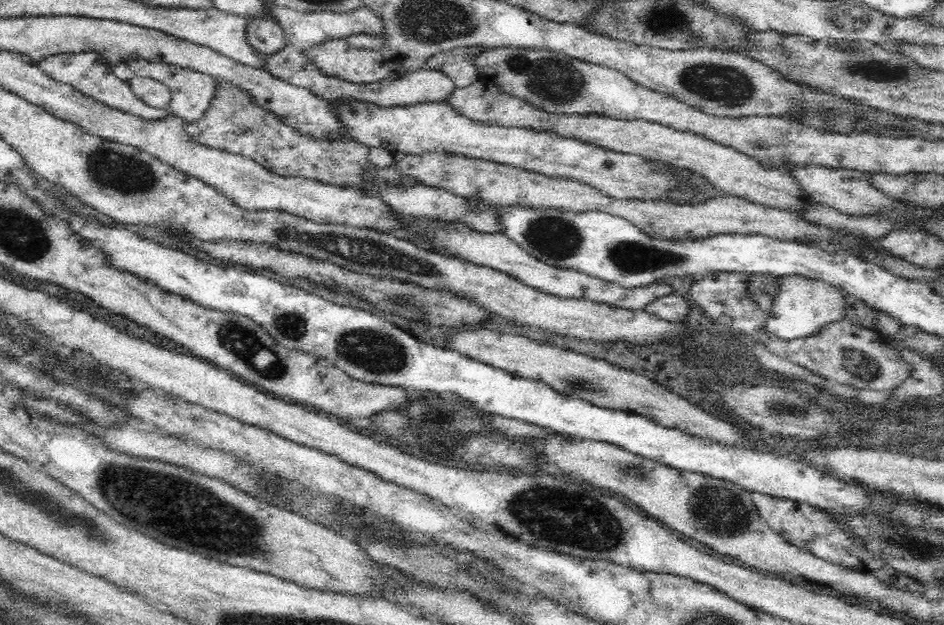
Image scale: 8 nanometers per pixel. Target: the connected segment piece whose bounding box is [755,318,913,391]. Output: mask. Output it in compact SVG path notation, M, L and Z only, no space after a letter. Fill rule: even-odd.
M847 318L827 324L818 334L794 340L782 340L770 334L764 322L760 328L756 328L755 338L779 358L785 358L833 382L860 390L898 388L913 371L913 366L899 355L897 345L892 348L886 346L883 340L861 332L859 326Z

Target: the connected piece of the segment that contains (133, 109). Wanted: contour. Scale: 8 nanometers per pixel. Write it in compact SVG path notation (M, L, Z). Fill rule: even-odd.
M98 52L52 54L38 64L46 75L57 80L57 82L68 84L70 87L76 88L76 91L82 95L100 101L110 108L121 110L126 114L155 121L166 118L166 115L170 113L167 109L154 108L140 100L132 91L130 84L114 75L112 64L108 63Z

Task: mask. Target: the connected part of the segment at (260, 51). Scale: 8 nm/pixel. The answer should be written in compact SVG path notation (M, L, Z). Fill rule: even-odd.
M251 20L247 30L247 41L256 55L271 55L282 50L287 43L283 29L275 20Z

